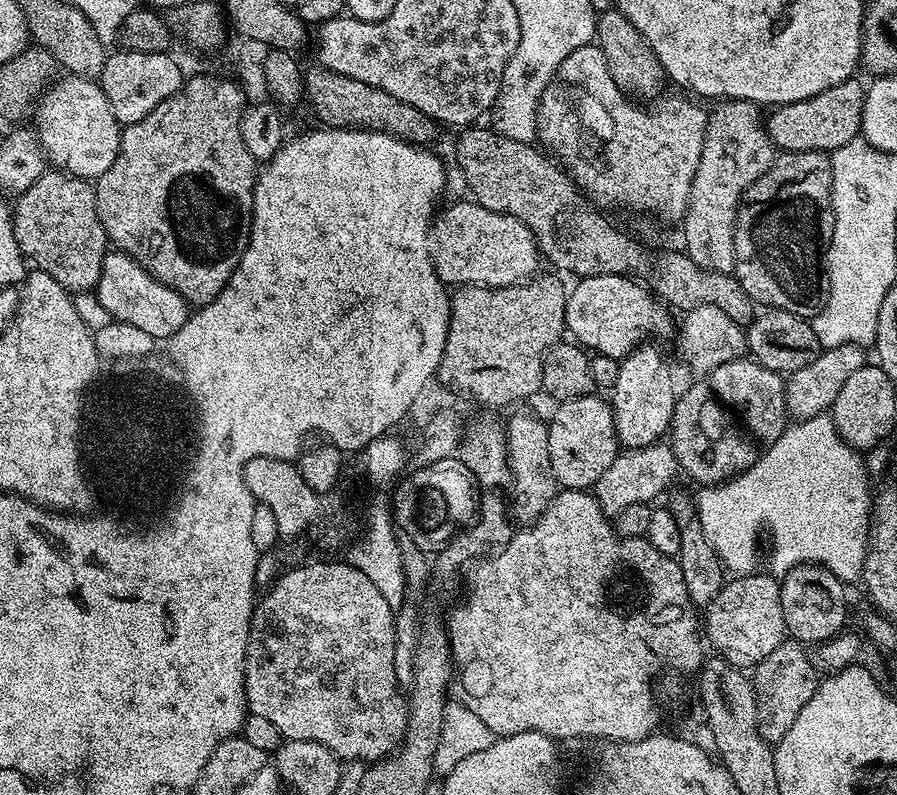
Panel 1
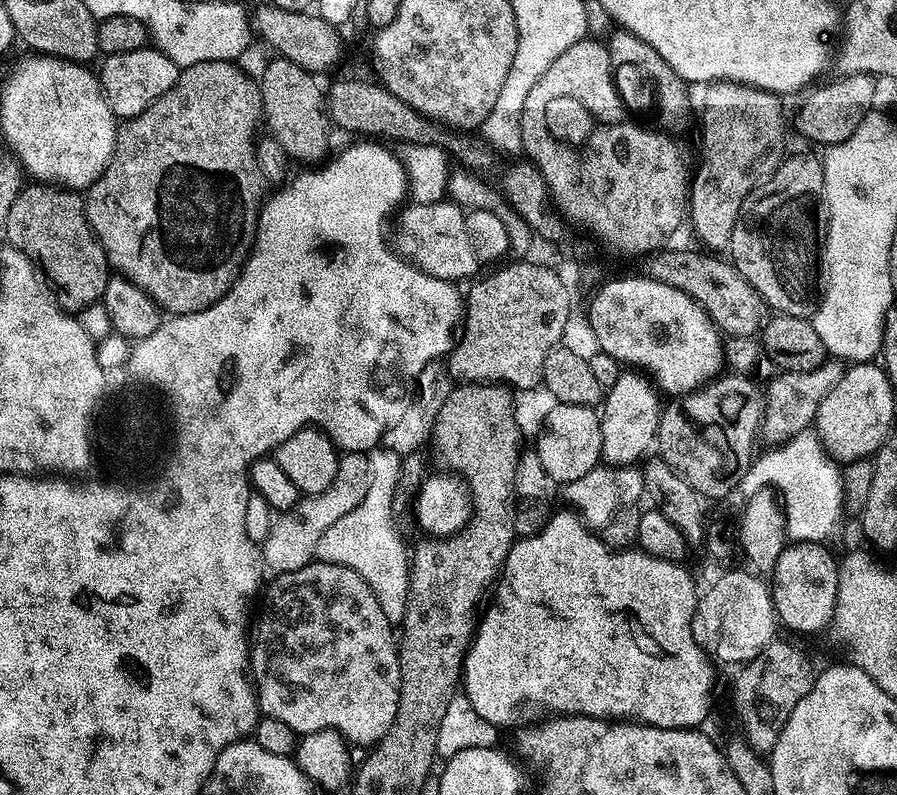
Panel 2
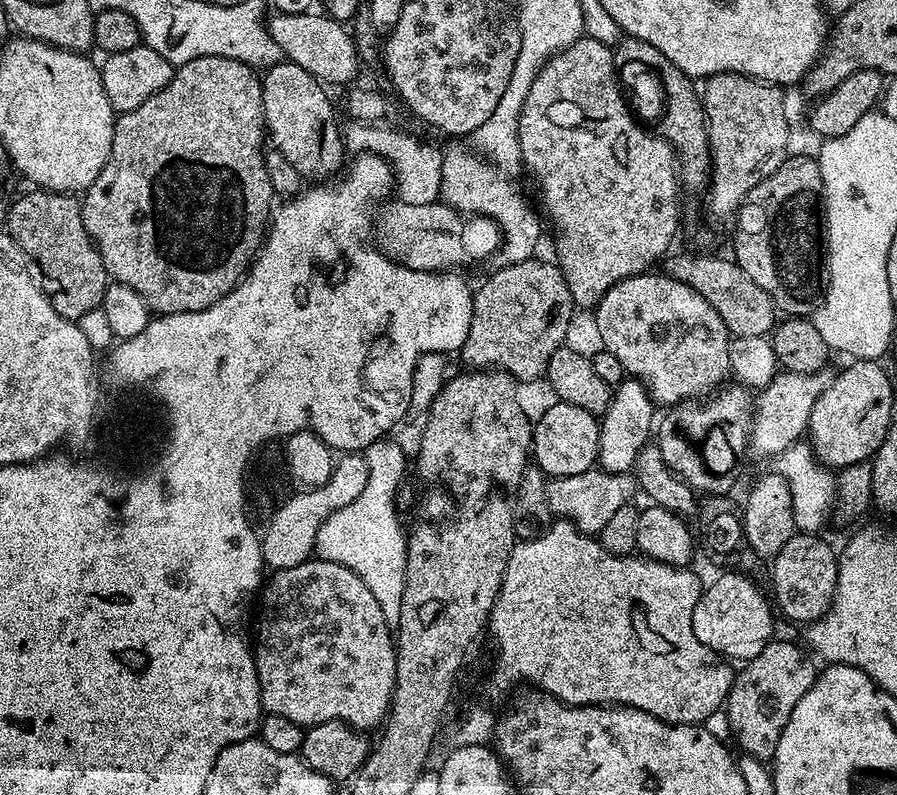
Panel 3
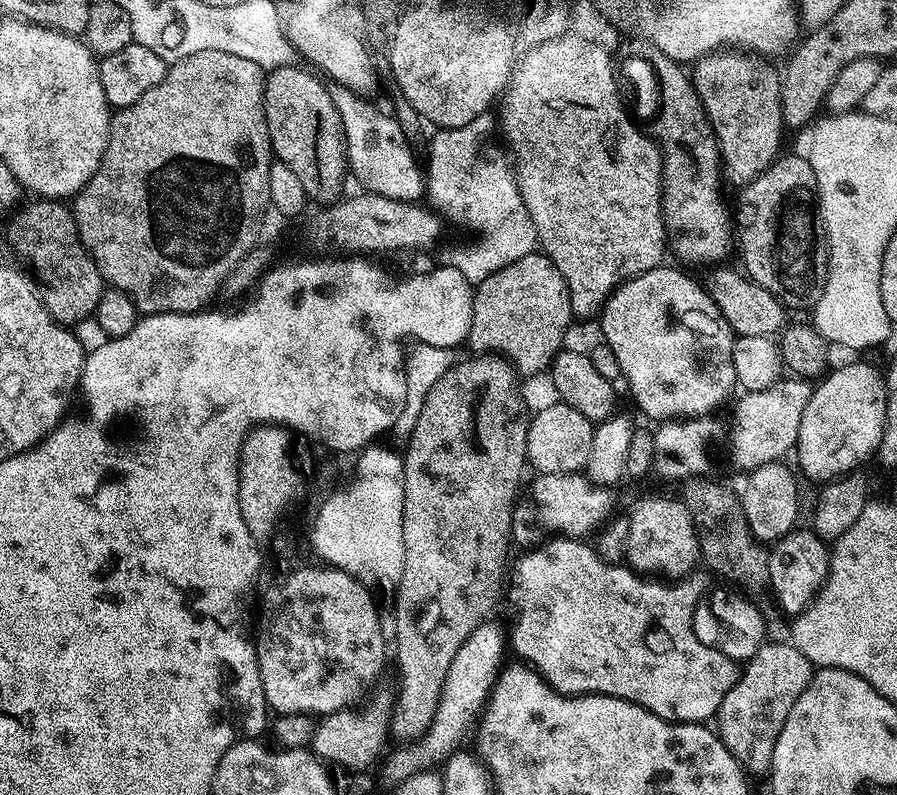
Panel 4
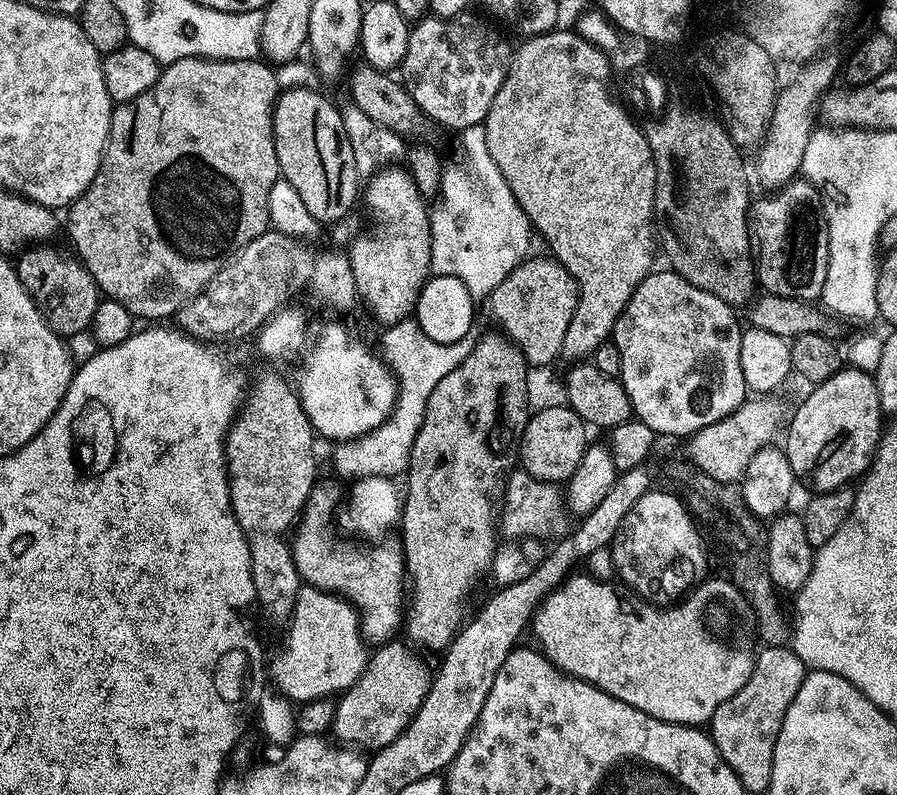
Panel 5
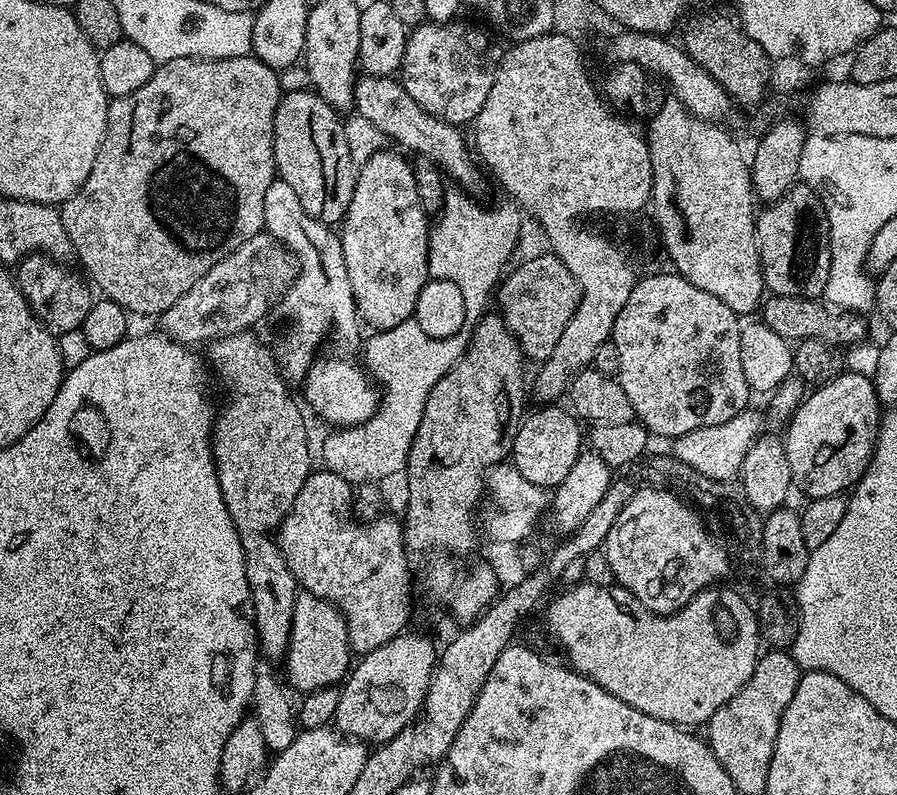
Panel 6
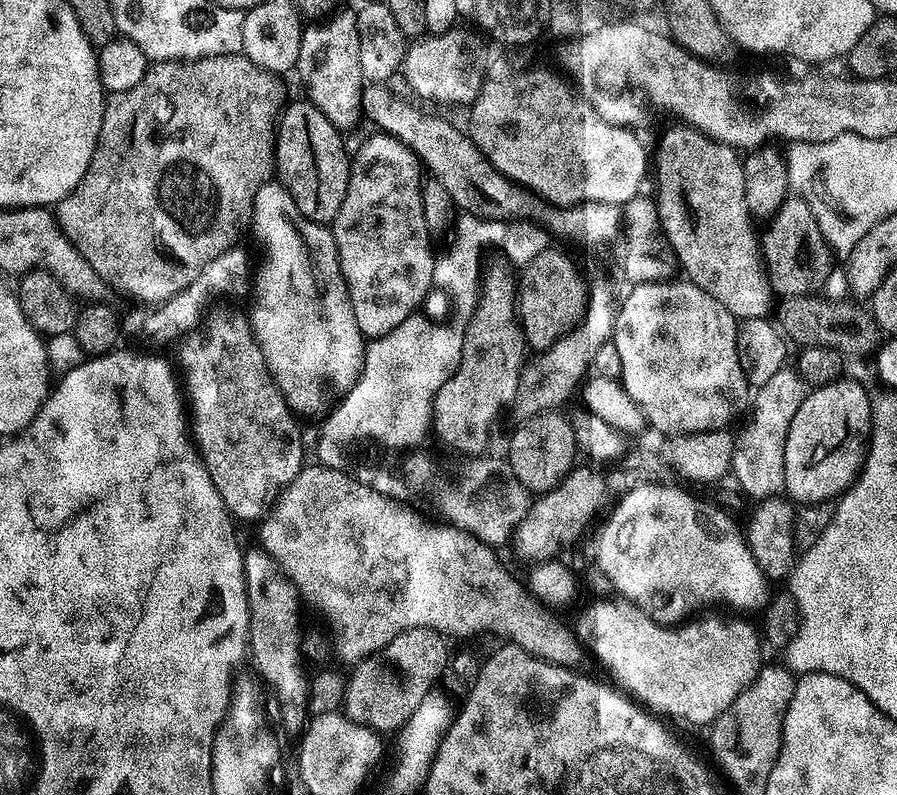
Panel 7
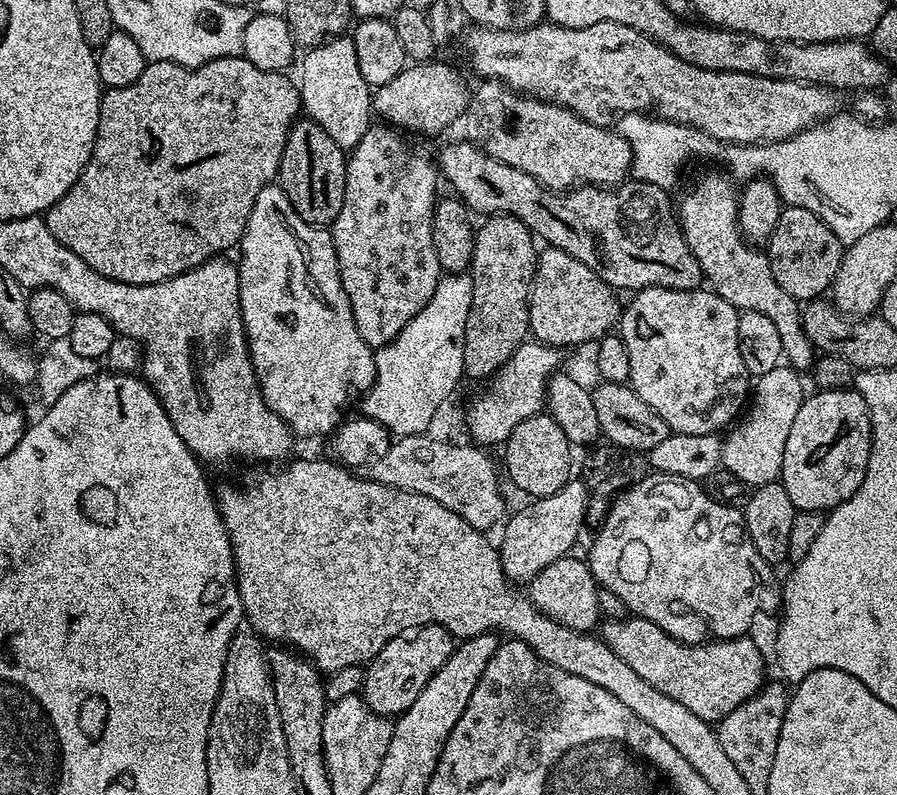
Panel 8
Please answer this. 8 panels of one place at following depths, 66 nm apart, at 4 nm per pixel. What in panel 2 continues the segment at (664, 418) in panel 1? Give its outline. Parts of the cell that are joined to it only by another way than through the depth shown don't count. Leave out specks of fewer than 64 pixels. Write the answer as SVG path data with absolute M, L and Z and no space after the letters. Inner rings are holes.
M621 371L618 382L607 389L602 401L602 457L610 464L635 465L657 443L660 434L662 396L657 385L643 371Z

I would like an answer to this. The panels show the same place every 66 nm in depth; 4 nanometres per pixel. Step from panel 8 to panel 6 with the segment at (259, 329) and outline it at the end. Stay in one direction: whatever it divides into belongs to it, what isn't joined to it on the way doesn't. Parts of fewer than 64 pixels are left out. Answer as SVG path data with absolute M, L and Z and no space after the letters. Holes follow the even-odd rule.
M279 178L272 181L270 190L266 190L264 232L285 249L293 248L300 259L300 273L284 296L284 308L293 324L288 341L281 346L280 352L278 348L278 364L289 381L303 381L313 367L312 359L316 356L320 339L331 328L340 336L352 336L356 332L358 313L354 290L350 290L350 274L346 274L346 258L342 258L339 235L329 225L310 218L310 214L302 210L302 202L298 202L294 190Z

